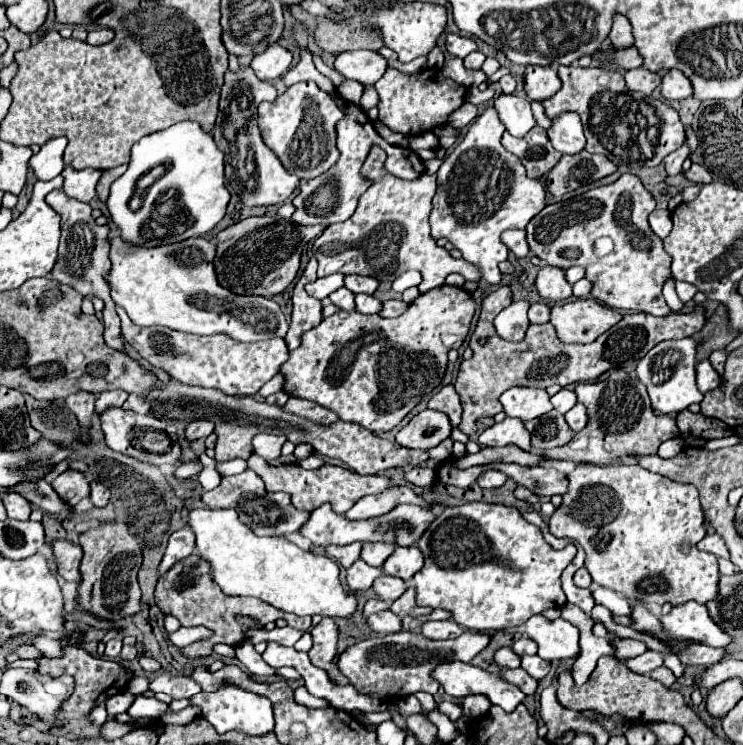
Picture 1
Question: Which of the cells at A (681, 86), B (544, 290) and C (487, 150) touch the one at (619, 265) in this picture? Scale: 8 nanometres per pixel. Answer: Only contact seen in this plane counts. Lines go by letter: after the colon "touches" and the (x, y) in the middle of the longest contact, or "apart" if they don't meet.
A: apart
B: touches (553, 265)
C: touches (536, 214)

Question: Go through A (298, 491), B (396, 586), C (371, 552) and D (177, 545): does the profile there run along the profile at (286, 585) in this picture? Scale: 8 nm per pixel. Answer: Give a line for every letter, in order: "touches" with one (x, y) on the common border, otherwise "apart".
A: apart
B: apart
C: apart
D: touches (194, 536)

